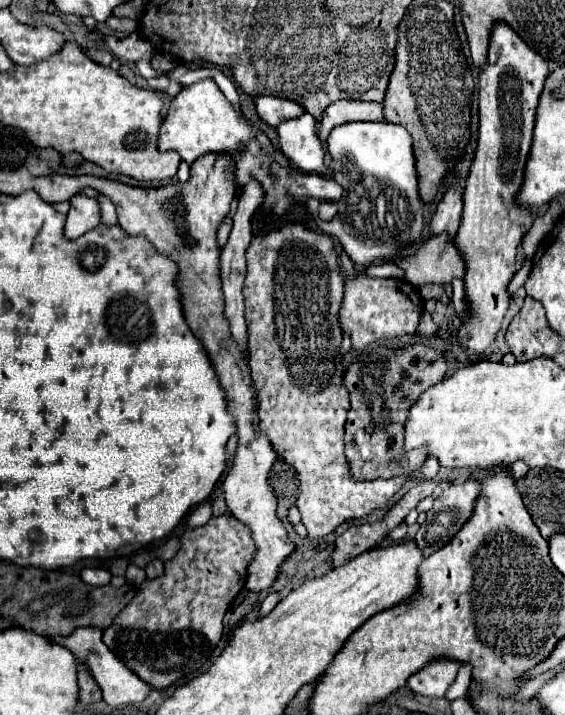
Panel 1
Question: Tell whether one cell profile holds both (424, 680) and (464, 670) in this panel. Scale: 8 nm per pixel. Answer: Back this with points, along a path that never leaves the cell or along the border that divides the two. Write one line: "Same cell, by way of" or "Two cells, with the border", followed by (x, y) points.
Two cells, with the border (445, 696), (445, 693), (449, 690), (449, 687), (453, 684), (453, 681), (455, 681), (459, 667), (461, 667), (462, 664)

